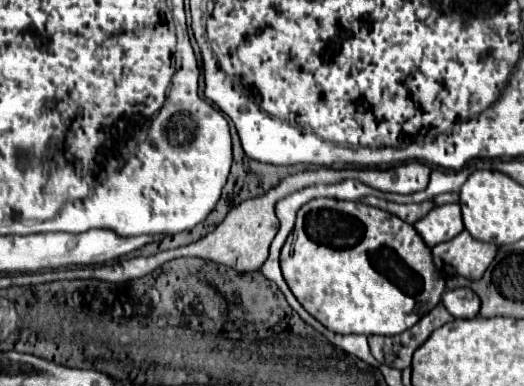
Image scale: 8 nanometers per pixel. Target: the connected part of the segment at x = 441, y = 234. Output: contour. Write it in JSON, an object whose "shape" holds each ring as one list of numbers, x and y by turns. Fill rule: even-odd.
{"shape":[[460,204,434,206,422,220,414,224,414,228,430,248,434,248,440,242,452,240,456,234,464,230]]}

